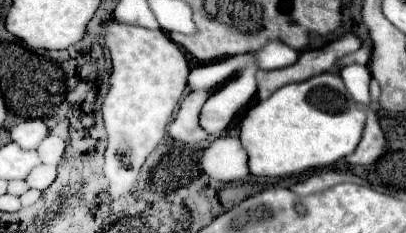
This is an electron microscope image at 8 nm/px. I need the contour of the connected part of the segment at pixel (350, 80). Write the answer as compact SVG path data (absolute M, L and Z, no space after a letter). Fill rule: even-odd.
M347 65L343 69L343 81L345 81L345 87L347 91L351 93L351 97L359 103L371 103L369 101L369 91L367 91L367 67L363 65Z

